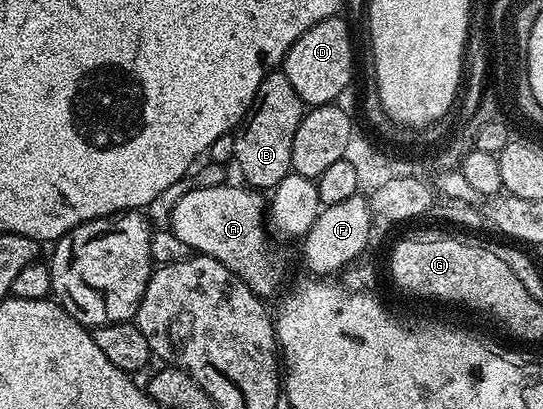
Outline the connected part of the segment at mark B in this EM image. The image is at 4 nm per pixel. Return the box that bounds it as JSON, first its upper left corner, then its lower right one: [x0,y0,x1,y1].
[234,70,305,190]

